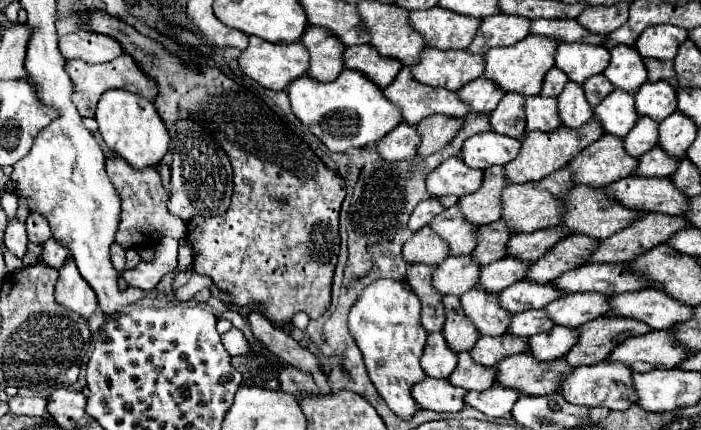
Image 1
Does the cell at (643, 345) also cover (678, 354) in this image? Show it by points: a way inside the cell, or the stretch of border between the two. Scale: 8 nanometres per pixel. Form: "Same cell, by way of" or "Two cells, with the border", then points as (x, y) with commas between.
Same cell, by way of (648, 344)

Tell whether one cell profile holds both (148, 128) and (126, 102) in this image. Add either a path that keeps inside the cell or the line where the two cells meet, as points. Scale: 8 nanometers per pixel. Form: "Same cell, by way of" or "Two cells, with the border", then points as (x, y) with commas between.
Same cell, by way of (132, 119)

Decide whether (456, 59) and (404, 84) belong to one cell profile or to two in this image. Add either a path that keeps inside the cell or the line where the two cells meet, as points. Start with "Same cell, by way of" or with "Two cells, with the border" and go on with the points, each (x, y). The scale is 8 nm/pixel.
Two cells, with the border (410, 67), (410, 72), (412, 73), (414, 80), (417, 80), (418, 82), (420, 82), (420, 84), (455, 91)

